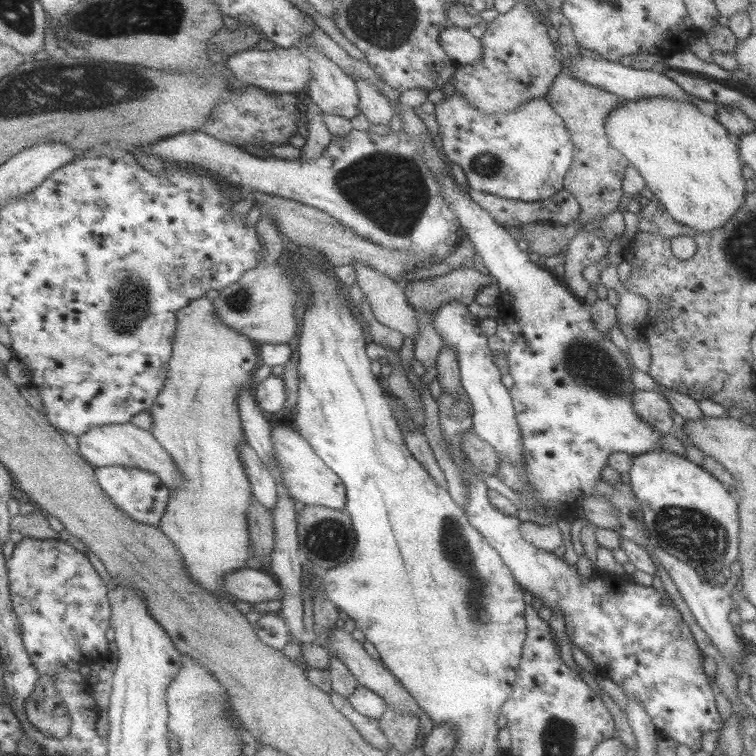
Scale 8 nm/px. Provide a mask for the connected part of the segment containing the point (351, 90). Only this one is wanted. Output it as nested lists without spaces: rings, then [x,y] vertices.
[[[304,43],[294,44],[299,52],[310,59],[311,70],[314,73],[308,95],[315,104],[322,106],[326,113],[338,114],[347,118],[355,118],[362,112],[362,94],[353,76],[347,74],[337,63],[334,63],[319,47]]]

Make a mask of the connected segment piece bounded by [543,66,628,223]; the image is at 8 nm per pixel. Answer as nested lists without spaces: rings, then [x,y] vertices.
[[[563,66],[555,81],[543,97],[550,107],[563,119],[572,142],[572,161],[563,179],[563,189],[568,190],[579,203],[581,222],[602,219],[616,210],[622,191],[623,175],[627,159],[610,144],[604,131],[608,112],[621,104],[621,99],[602,89],[575,80],[568,68]]]

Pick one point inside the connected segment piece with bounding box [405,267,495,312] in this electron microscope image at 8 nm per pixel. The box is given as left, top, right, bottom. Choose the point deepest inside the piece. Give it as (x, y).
(460, 284)

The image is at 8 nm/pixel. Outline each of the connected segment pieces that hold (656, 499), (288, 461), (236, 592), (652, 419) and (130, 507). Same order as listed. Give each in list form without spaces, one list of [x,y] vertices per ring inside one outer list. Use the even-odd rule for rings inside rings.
[[[663,449],[635,455],[628,476],[629,486],[639,502],[644,528],[650,544],[668,552],[681,562],[697,562],[699,571],[706,576],[713,570],[724,571],[738,560],[739,519],[734,493],[727,492],[724,484],[705,472],[699,465],[683,456]]]
[[[275,424],[273,428],[273,445],[275,445],[275,459],[282,480],[287,485],[287,491],[300,505],[327,506],[337,510],[346,510],[348,493],[341,478],[315,453],[309,441],[298,430],[289,426]]]
[[[243,568],[239,572],[231,572],[224,580],[224,588],[234,598],[249,603],[267,602],[267,600],[279,600],[286,595],[281,584],[271,572],[267,570],[253,570]]]
[[[637,389],[632,394],[631,406],[641,421],[651,425],[655,431],[659,431],[662,435],[671,432],[673,408],[658,392]]]
[[[107,466],[96,470],[99,482],[114,504],[130,514],[139,522],[162,528],[162,518],[166,515],[170,504],[171,490],[165,486],[159,476],[145,469]]]

